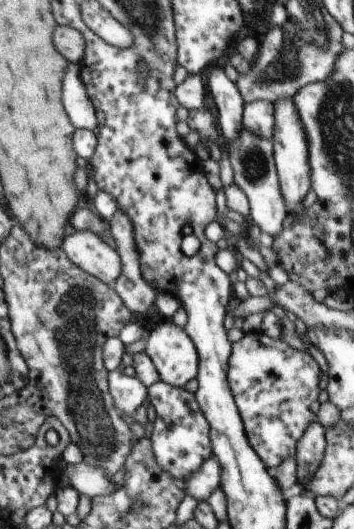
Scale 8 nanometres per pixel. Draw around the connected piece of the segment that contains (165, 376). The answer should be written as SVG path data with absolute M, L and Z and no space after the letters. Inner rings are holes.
M165 319L165 322L151 331L146 343L145 352L154 362L158 370L160 380L169 383L174 387L184 388L188 381L197 377L199 370L199 357L197 349L191 337L184 329L177 326L172 321Z

